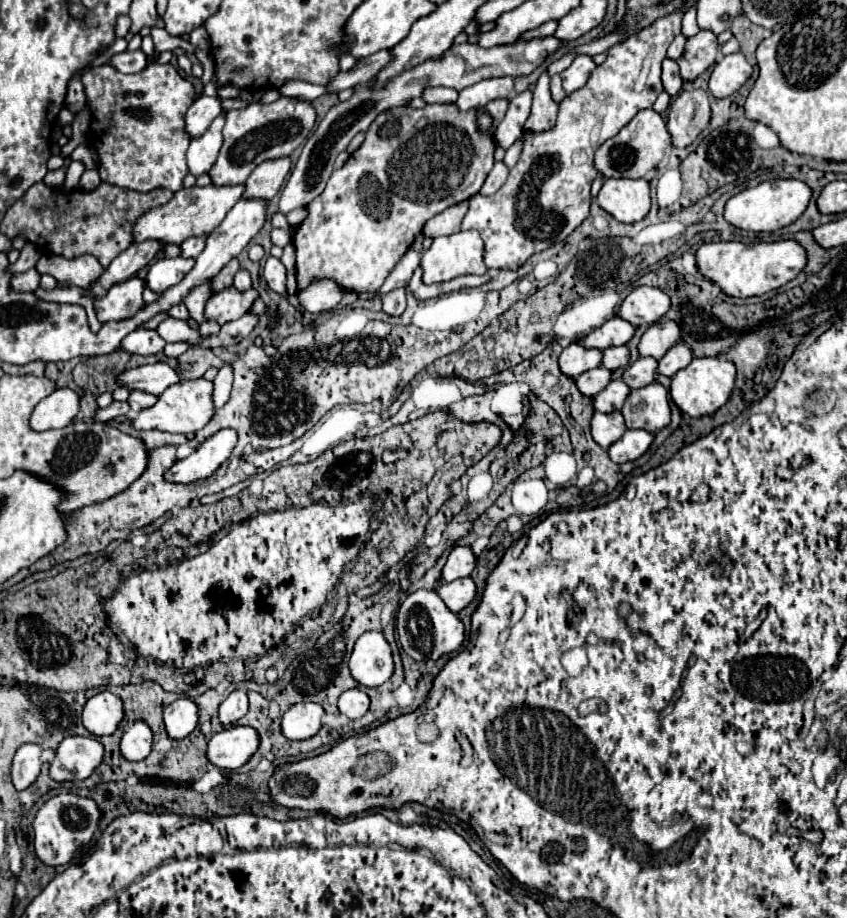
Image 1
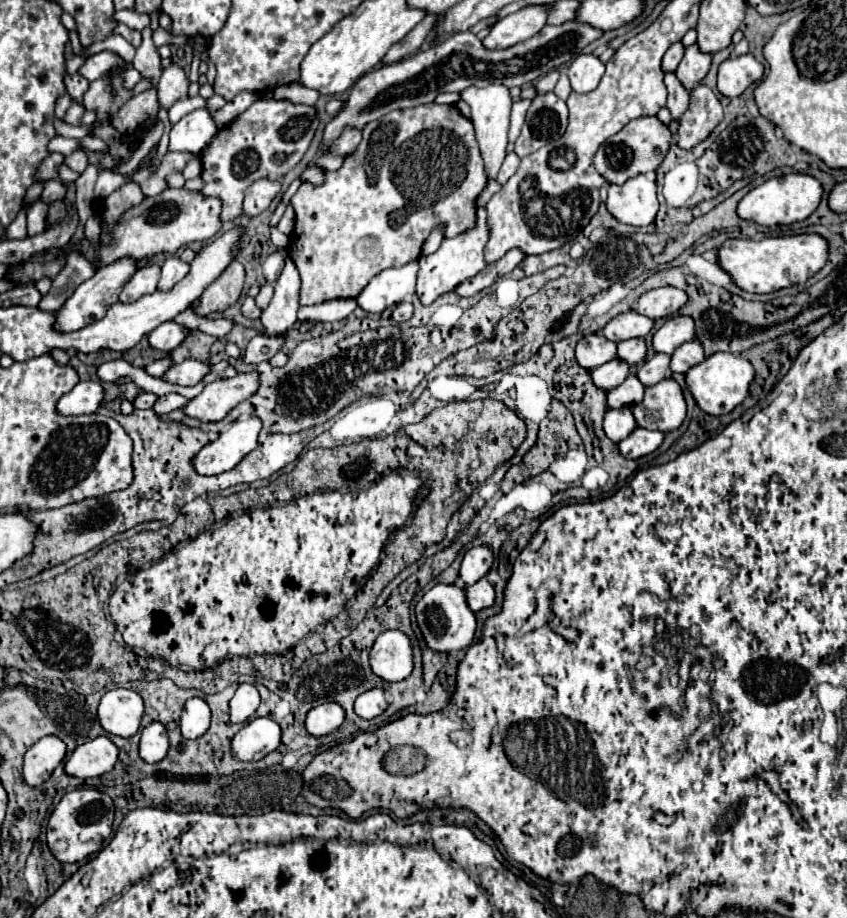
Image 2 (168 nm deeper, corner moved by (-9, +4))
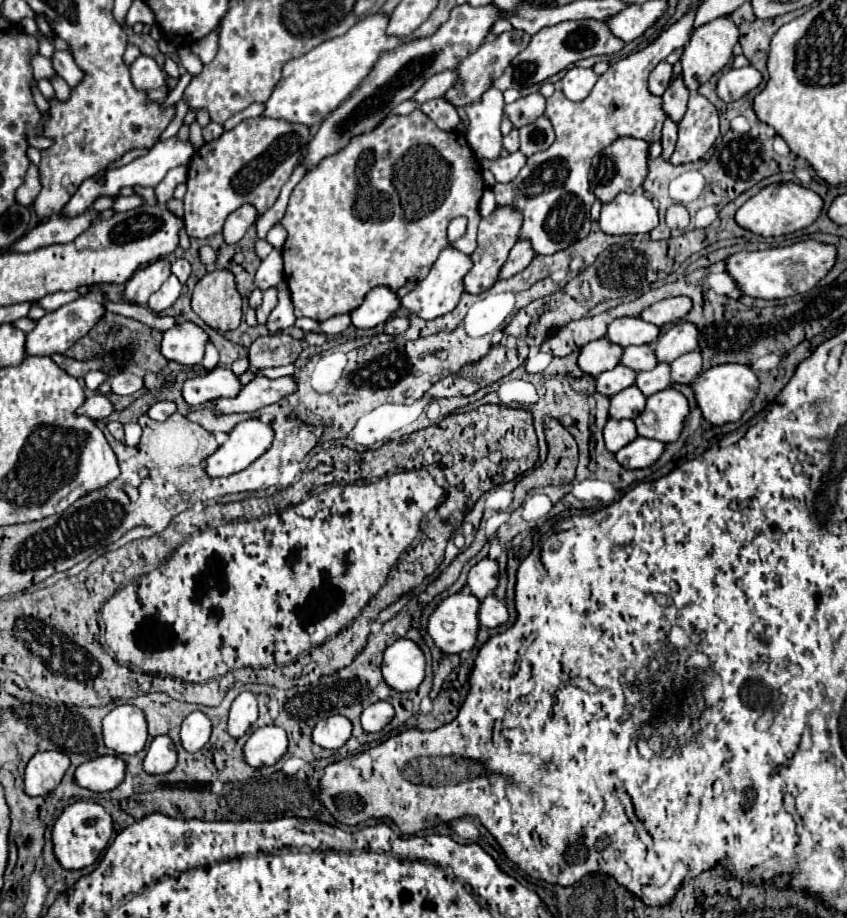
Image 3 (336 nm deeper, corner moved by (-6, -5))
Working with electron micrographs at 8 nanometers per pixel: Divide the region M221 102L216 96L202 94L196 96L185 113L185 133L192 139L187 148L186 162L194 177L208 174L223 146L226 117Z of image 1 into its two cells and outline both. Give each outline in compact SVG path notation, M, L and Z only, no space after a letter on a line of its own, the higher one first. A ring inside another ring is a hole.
M205 95L196 96L195 101L190 105L185 113L185 133L190 139L198 139L205 133L215 117L224 114L222 100L218 97L207 97Z
M225 114L215 117L201 137L191 140L186 152L186 162L194 177L208 174L209 169L213 167L223 146L222 132L225 121Z

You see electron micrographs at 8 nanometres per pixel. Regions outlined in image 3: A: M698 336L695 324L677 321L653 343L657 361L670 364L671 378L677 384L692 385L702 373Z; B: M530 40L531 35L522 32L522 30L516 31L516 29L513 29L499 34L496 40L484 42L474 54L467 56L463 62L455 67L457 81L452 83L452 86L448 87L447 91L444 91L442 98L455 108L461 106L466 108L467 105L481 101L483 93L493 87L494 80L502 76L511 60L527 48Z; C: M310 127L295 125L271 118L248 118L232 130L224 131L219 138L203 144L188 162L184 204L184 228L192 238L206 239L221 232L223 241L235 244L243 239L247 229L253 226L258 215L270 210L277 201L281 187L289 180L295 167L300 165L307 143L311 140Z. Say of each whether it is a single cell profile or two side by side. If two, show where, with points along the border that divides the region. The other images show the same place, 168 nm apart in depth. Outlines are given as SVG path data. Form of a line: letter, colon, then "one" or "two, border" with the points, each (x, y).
A: two, border (699, 351), (696, 349), (687, 351), (669, 363)
B: one
C: two, border (258, 214), (250, 204), (243, 204), (224, 220), (221, 232)

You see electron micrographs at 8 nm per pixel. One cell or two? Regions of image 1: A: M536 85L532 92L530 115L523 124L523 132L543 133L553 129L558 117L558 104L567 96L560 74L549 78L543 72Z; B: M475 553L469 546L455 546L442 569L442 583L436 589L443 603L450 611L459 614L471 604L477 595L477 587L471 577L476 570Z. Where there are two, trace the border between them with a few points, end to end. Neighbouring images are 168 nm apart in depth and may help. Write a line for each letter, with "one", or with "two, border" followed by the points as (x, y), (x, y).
A: two, border (550, 78), (550, 96), (557, 104)
B: two, border (470, 576), (456, 579), (442, 582)

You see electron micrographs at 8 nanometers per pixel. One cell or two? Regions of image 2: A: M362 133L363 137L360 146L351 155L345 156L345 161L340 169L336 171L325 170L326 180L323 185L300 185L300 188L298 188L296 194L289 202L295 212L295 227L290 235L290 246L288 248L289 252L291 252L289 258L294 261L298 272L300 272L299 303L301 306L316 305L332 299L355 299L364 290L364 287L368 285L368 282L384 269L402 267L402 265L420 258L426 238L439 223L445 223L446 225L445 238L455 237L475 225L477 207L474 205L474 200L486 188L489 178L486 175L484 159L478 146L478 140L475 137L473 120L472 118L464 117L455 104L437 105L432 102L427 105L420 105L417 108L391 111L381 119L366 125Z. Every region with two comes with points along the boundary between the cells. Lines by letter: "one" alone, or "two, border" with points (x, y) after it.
A: one

